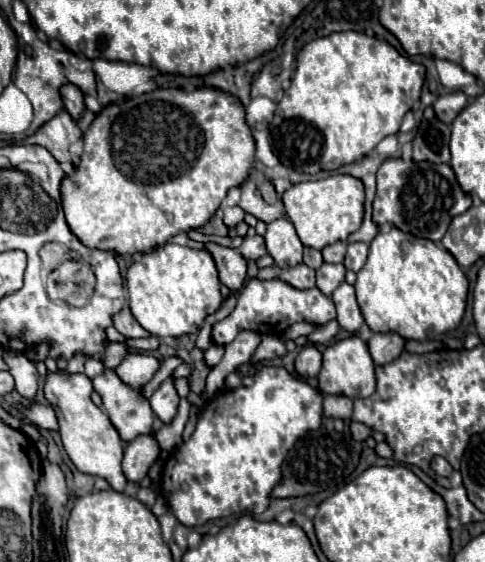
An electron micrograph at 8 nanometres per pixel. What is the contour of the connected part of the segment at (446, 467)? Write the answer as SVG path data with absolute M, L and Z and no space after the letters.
M435 457L433 463L431 463L431 467L433 467L433 471L435 471L437 475L441 475L441 477L451 477L451 473L453 473L453 467L451 467L443 457Z

